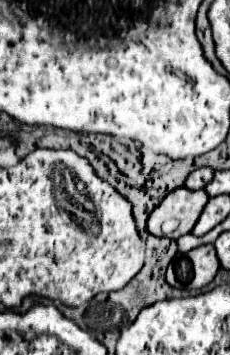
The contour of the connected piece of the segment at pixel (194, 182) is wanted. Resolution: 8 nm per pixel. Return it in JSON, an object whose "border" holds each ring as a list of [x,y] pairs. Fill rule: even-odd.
{"border":[[[198,168],[198,170],[194,170],[190,176],[188,176],[188,180],[186,180],[186,188],[188,190],[200,190],[200,188],[204,188],[210,180],[212,180],[212,176],[214,176],[214,172],[210,170],[210,168]]]}

